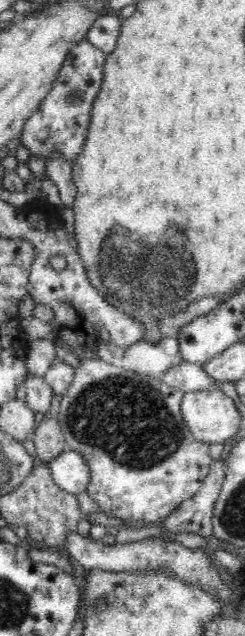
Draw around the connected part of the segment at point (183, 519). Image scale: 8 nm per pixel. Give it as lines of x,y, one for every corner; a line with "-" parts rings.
213,458
207,478
193,498
177,508
163,523
161,527
167,530
160,540
173,541
178,532
197,533
205,539
210,539
213,533
212,517
214,507
225,478
224,458

